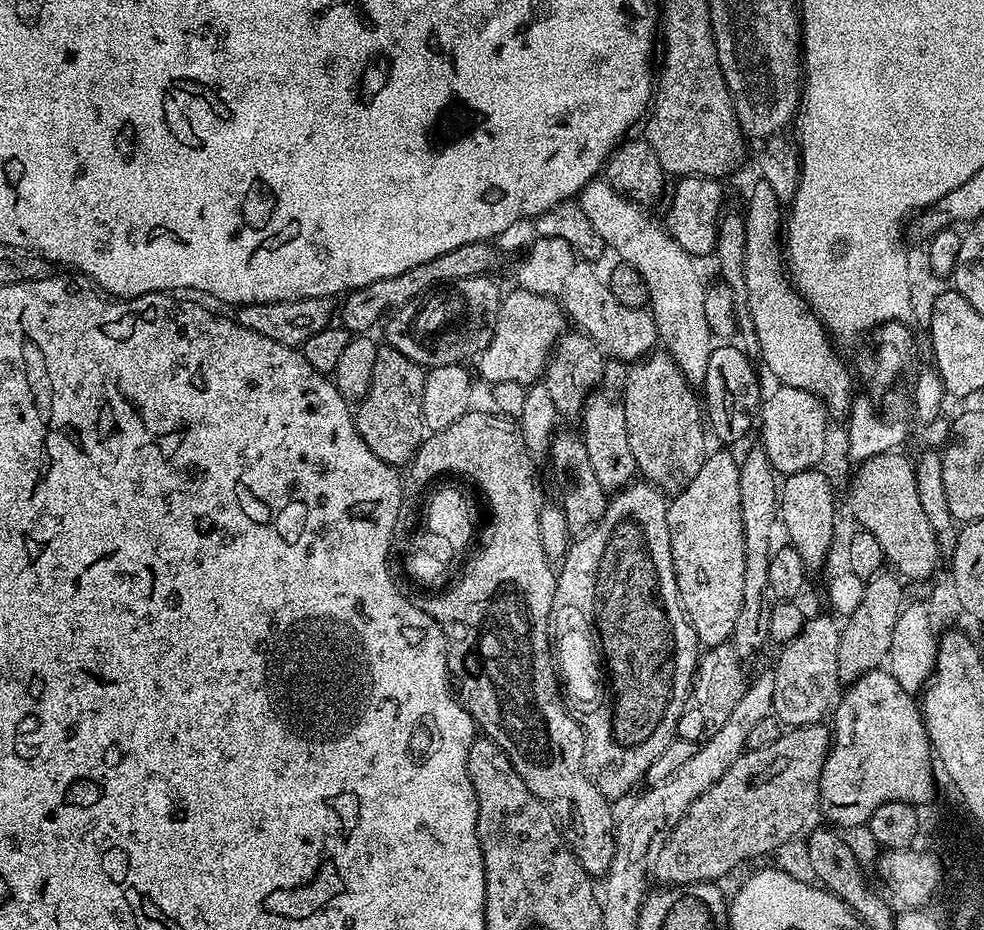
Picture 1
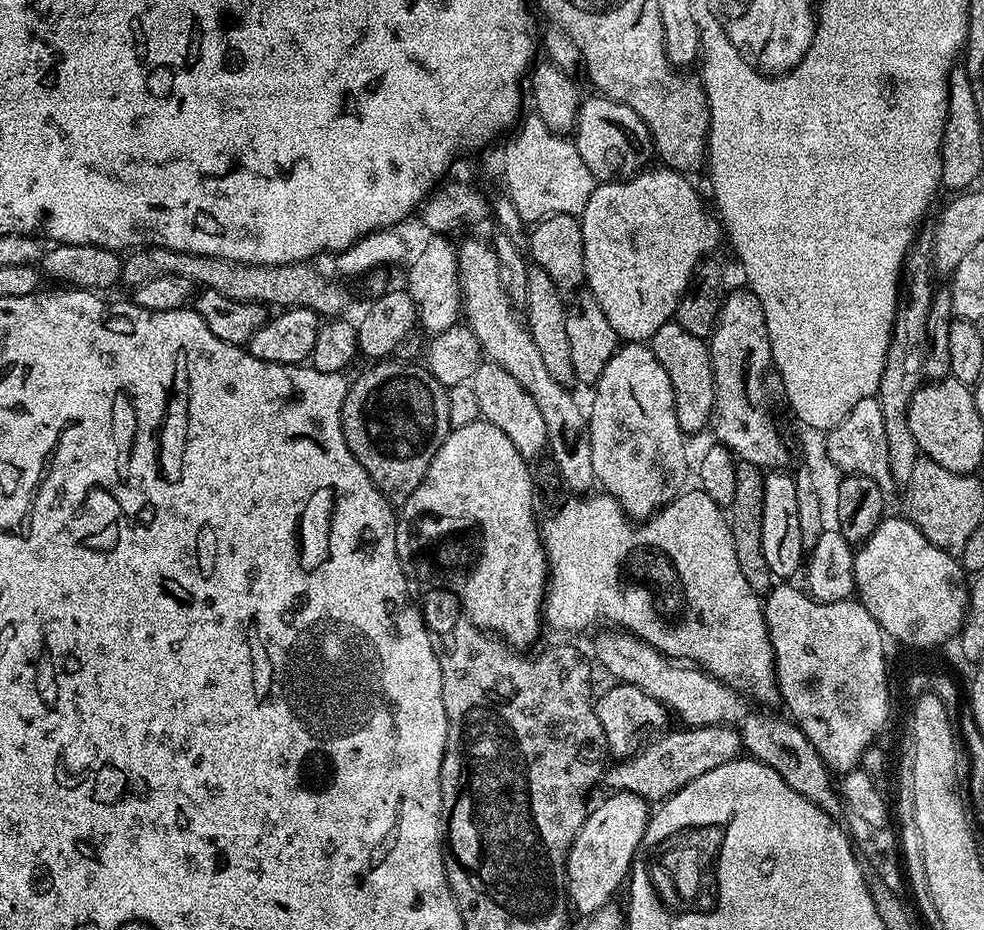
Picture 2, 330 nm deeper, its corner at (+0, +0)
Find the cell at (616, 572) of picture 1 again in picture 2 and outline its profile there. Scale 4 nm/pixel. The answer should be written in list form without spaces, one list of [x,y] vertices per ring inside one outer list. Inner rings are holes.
[[[624,342],[617,347],[616,353],[597,378],[594,391],[596,397],[588,412],[588,429],[596,484],[604,487],[601,489],[620,503],[621,513],[627,514],[633,521],[643,522],[680,495],[685,487],[684,479],[688,476],[688,452],[684,449],[686,434],[678,426],[670,374],[660,365],[647,343]]]

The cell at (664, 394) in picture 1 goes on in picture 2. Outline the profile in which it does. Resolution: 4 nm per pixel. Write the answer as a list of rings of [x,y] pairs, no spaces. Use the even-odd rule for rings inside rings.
[[[675,322],[663,324],[650,341],[652,353],[670,374],[674,386],[678,426],[685,434],[700,432],[709,427],[714,406],[714,374],[712,373],[712,353],[709,345],[701,337],[690,334]]]

